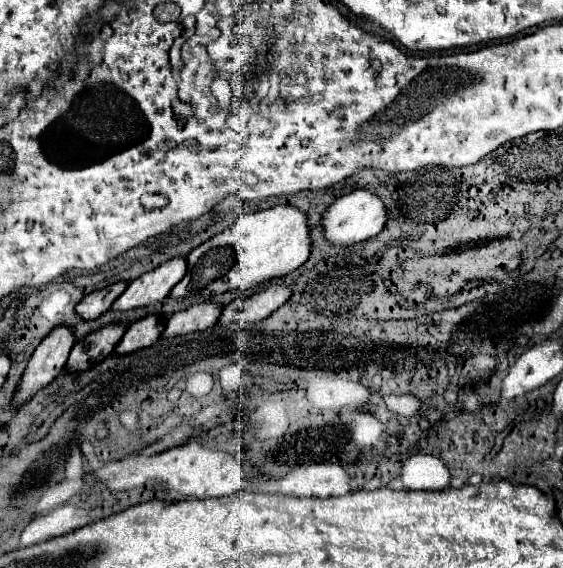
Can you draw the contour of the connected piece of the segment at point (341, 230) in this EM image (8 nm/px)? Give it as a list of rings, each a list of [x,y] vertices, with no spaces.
[[[357,188],[349,194],[343,194],[323,214],[325,238],[331,244],[353,244],[353,242],[373,238],[385,228],[385,222],[387,222],[387,206],[383,204],[383,200],[377,194],[373,194],[367,188]]]

